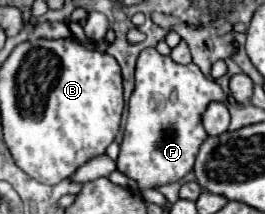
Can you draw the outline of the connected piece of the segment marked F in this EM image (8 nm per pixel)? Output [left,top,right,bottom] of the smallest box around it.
[117,48,231,192]

